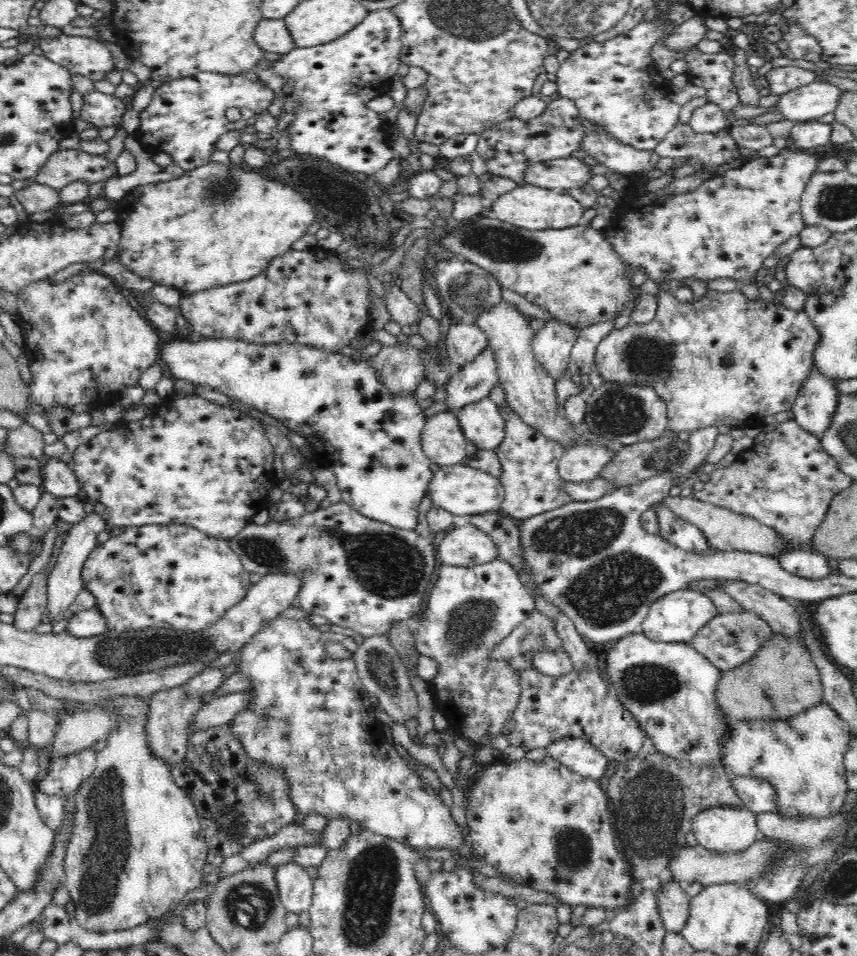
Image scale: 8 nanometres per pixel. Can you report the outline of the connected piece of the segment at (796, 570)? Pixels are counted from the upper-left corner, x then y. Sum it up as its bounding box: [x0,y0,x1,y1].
[778,550,830,580]

